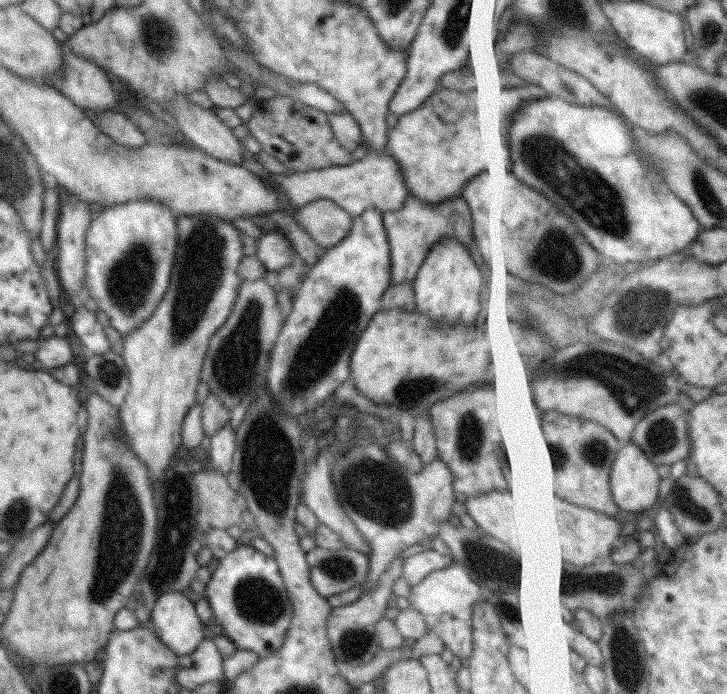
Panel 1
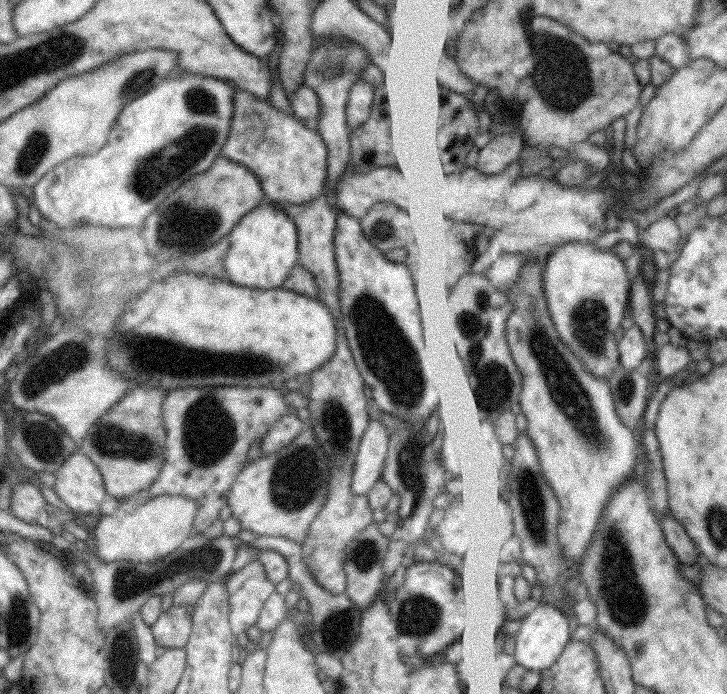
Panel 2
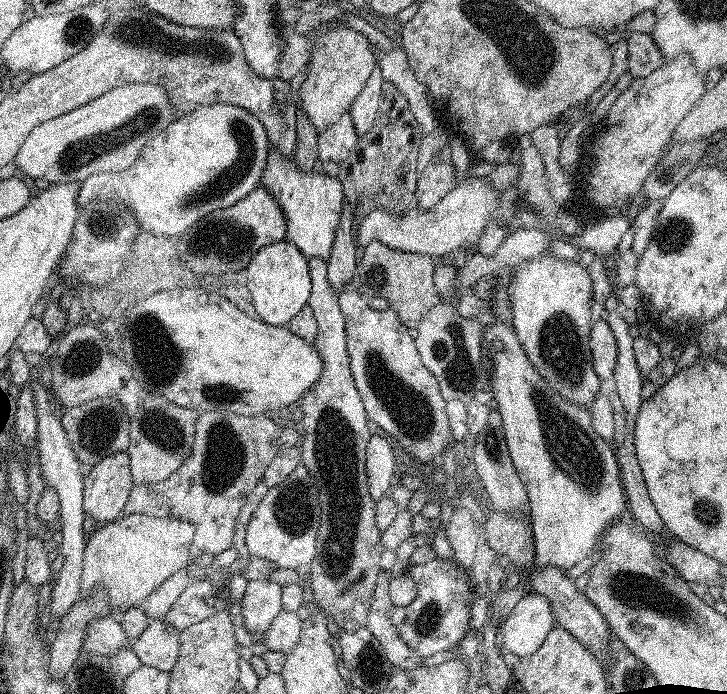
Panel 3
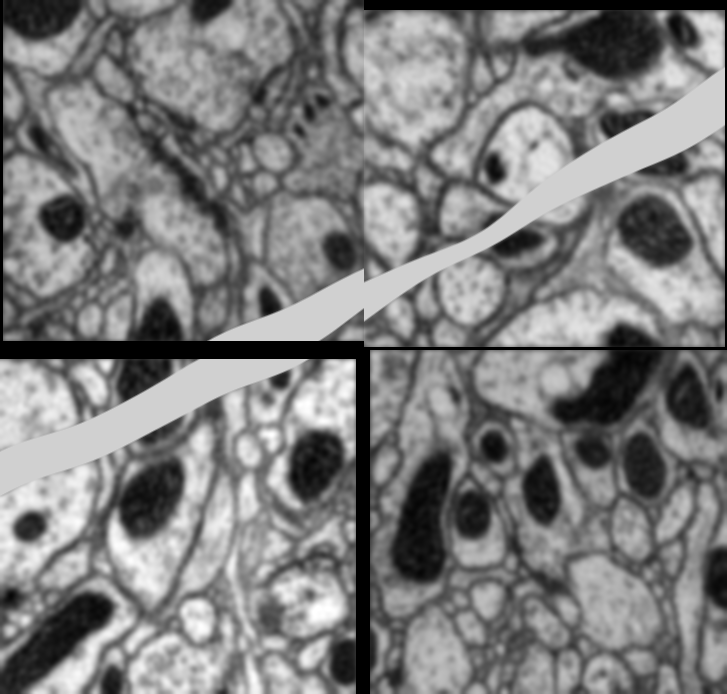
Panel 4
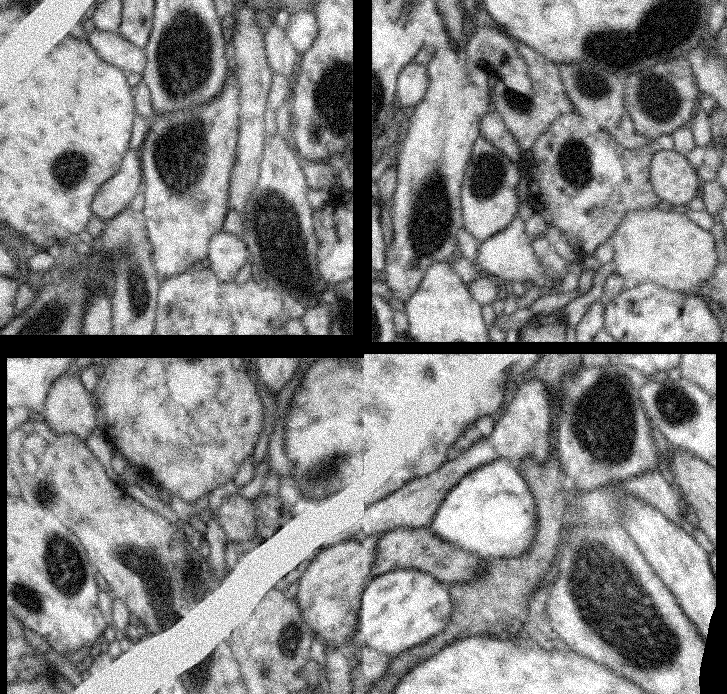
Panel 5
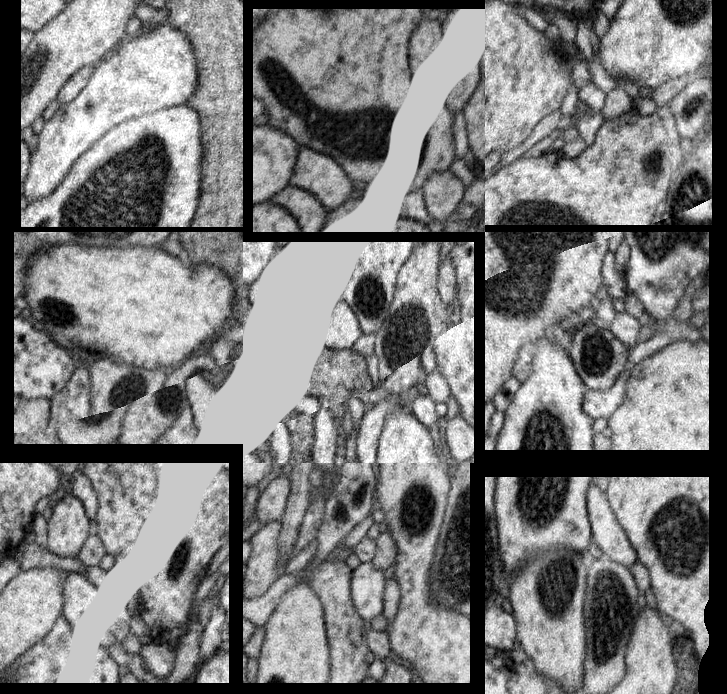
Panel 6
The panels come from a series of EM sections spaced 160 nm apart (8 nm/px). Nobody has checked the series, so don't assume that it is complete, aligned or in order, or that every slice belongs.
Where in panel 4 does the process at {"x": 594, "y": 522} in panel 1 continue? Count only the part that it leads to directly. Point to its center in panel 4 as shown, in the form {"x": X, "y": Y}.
{"x": 616, "y": 607}

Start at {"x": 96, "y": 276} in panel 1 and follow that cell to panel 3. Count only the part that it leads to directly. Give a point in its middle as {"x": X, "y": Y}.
{"x": 549, "y": 297}

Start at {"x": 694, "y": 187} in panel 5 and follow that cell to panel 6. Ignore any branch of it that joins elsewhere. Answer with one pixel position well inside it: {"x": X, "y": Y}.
{"x": 69, "y": 527}

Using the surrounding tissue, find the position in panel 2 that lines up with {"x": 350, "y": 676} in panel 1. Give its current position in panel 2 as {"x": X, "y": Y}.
{"x": 341, "y": 665}

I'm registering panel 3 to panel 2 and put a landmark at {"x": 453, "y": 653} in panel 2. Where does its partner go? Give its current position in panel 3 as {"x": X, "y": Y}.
{"x": 473, "y": 649}

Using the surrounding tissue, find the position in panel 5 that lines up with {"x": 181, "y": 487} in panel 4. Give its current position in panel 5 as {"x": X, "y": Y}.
{"x": 210, "y": 109}

